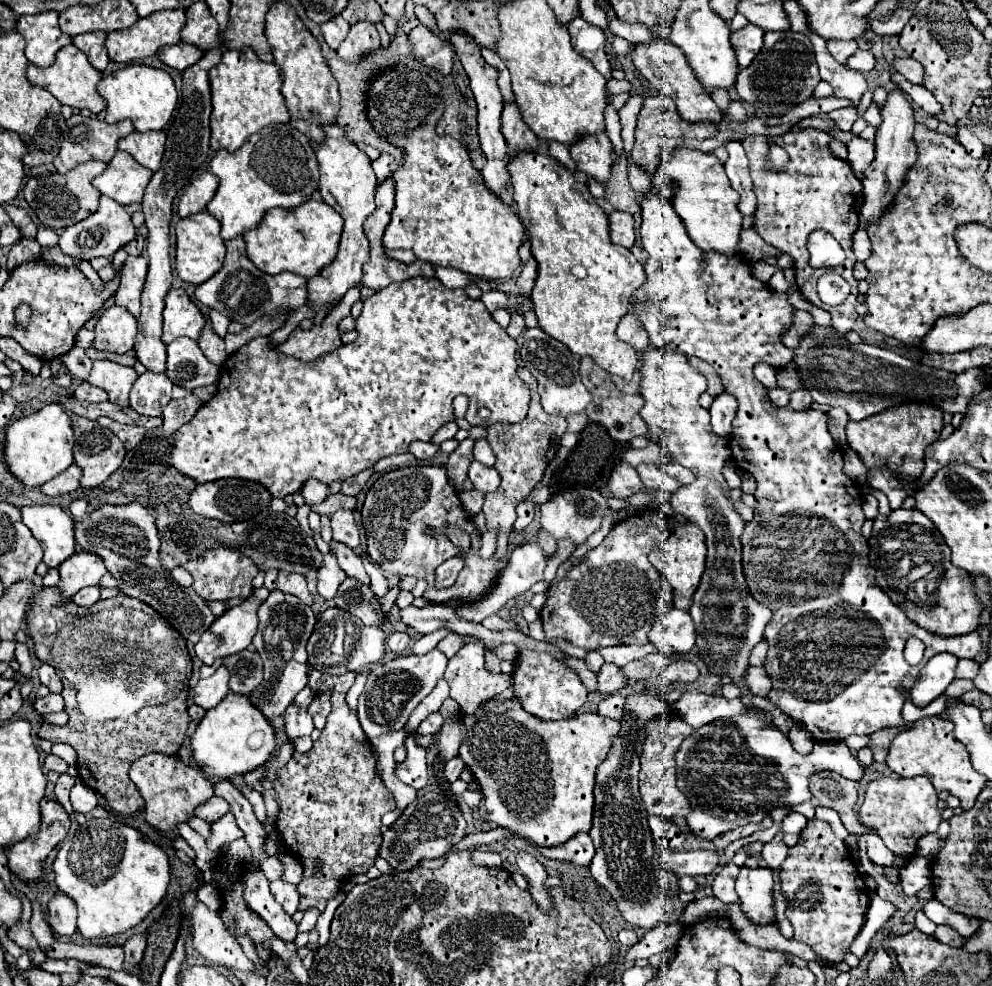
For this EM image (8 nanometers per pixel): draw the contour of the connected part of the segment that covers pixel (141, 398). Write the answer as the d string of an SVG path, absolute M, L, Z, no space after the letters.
M142 373L130 391L130 407L146 417L156 417L170 403L172 381L164 373Z

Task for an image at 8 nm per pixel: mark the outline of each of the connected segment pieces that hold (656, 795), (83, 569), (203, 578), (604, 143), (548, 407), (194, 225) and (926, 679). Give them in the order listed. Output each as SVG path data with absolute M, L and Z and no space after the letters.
M674 713L660 717L660 719L652 719L646 725L646 741L644 741L644 749L640 755L640 795L644 799L646 811L652 815L662 815L662 817L674 817L674 815L688 815L690 813L690 803L684 797L684 793L678 791L676 787L676 771L674 771L674 753L678 751L680 743L692 733L692 727L688 723L684 723L680 717L676 717Z
M78 551L74 557L66 559L60 567L60 583L56 585L60 589L62 601L70 603L72 597L82 589L90 585L98 585L100 577L106 573L104 561L88 551Z
M218 545L216 549L206 551L204 557L192 559L182 567L192 573L192 577L194 577L192 589L206 601L226 601L226 599L234 599L234 597L250 597L252 581L258 573L258 567L252 563L252 559L248 559L240 551L228 549L224 545Z
M606 133L580 137L580 141L570 145L568 151L576 161L578 171L586 173L588 177L594 177L600 183L606 183L610 179L614 149Z
M540 327L526 329L516 339L516 343L518 343L518 355L520 355L522 365L526 365L528 371L538 381L538 393L540 393L542 407L546 413L566 417L566 415L580 413L586 409L586 405L592 401L592 395L580 381L580 371L578 371L580 359L574 353L570 353L570 349L566 345L562 345L560 341L546 335Z
M200 211L192 217L180 219L176 223L176 271L182 281L200 285L208 281L224 261L224 239L220 237L220 221L208 211Z
M950 653L934 655L916 677L916 685L910 691L910 701L922 709L930 705L936 697L940 697L946 691L946 687L954 681L956 663L958 659Z

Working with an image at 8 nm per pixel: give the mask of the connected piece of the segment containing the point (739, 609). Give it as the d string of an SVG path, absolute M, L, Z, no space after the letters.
M648 347L642 353L640 375L640 395L644 399L640 417L648 425L648 437L656 437L662 451L672 461L688 467L696 477L690 485L672 493L668 503L674 511L682 513L690 523L696 523L704 531L708 545L706 571L690 607L690 615L696 625L698 655L704 659L710 673L718 677L732 677L742 689L740 699L750 705L752 693L744 683L744 671L748 669L752 647L762 639L764 627L772 619L772 611L754 601L744 581L740 565L740 535L744 531L744 521L734 511L728 483L722 477L722 467L730 459L728 441L712 431L710 413L698 403L698 397L706 391L706 377L688 365L688 355L674 353L672 349Z

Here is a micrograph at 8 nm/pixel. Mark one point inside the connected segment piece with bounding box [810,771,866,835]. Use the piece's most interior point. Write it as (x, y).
(831, 790)

